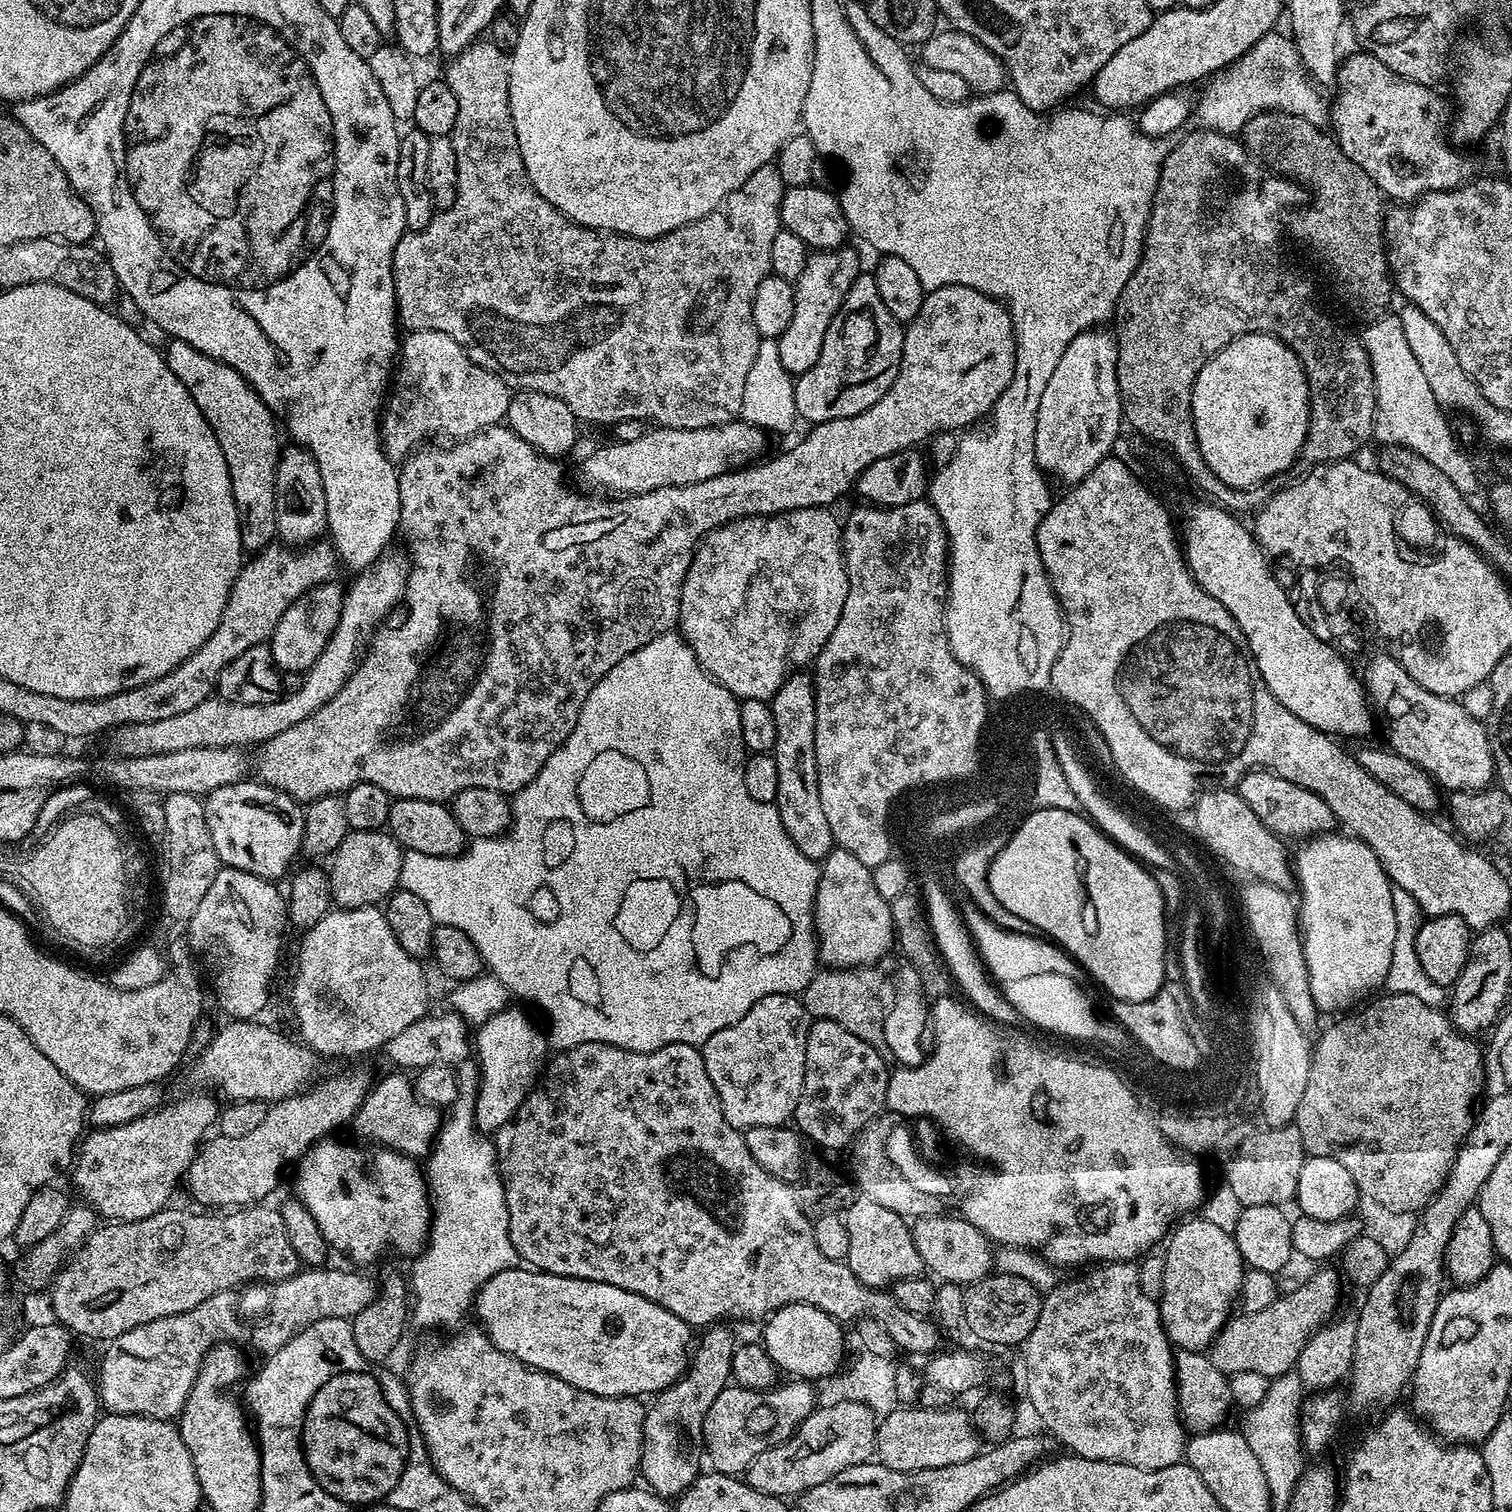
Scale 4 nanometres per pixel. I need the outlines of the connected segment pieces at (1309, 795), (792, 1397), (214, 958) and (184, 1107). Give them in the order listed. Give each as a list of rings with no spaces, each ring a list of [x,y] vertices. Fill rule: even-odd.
[[[1267,770],[1248,772],[1240,779],[1238,791],[1242,802],[1246,802],[1246,806],[1250,806],[1254,814],[1258,814],[1261,822],[1281,838],[1289,838],[1288,836],[1311,838],[1331,833],[1335,829],[1332,827],[1337,827],[1337,818],[1322,797],[1273,772]]]
[[[792,1378],[787,1382],[789,1384],[780,1382],[763,1390],[729,1386],[722,1390],[722,1394],[718,1394],[718,1398],[714,1398],[714,1402],[710,1402],[710,1410],[706,1410],[704,1419],[702,1448],[706,1453],[707,1463],[709,1460],[712,1463],[709,1465],[715,1471],[734,1477],[747,1473],[750,1462],[754,1462],[754,1458],[758,1458],[758,1454],[762,1454],[762,1450],[770,1450],[790,1439],[802,1421],[811,1414],[812,1409],[817,1407],[816,1392],[812,1389],[815,1387],[809,1381]]]
[[[221,867],[186,924],[187,943],[191,951],[202,958],[216,1000],[229,1019],[255,1019],[268,1002],[284,928],[288,926],[287,899],[276,887],[271,880]]]
[[[190,1094],[128,1123],[89,1131],[72,1164],[72,1178],[83,1201],[112,1222],[141,1221],[160,1212],[171,1203],[178,1180],[187,1175],[204,1134],[217,1123],[219,1109],[212,1097]]]

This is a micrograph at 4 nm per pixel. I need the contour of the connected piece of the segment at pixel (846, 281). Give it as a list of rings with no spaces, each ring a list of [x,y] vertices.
[[[848,247],[813,251],[802,274],[794,281],[794,318],[790,318],[790,326],[786,326],[786,330],[776,340],[779,357],[792,378],[802,375],[806,370],[810,370],[810,366],[814,366],[814,362],[818,362],[826,330],[830,330],[830,322],[842,306],[850,286],[857,276],[861,275],[860,256]]]

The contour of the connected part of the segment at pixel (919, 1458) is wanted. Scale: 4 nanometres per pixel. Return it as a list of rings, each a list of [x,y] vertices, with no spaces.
[[[893,1407],[893,1412],[876,1425],[875,1459],[890,1470],[917,1472],[934,1470],[938,1466],[954,1466],[974,1458],[982,1448],[980,1435],[972,1425],[971,1415],[967,1411],[959,1412],[957,1408]]]

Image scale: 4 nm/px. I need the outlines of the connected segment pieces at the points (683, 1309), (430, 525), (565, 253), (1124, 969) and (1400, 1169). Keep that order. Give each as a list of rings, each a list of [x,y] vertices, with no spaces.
[[[586,1042],[557,1051],[545,1067],[538,1083],[525,1095],[518,1111],[494,1133],[494,1143],[496,1166],[500,1169],[500,1181],[504,1184],[510,1242],[514,1242],[514,1250],[521,1261],[533,1269],[555,1276],[602,1282],[618,1286],[622,1290],[630,1290],[670,1310],[670,1314],[678,1314],[682,1322],[692,1325],[696,1330],[728,1322],[731,1316],[736,1320],[760,1322],[779,1308],[791,1304],[809,1304],[841,1322],[855,1322],[865,1318],[878,1322],[878,1326],[882,1326],[886,1334],[894,1338],[897,1349],[903,1351],[905,1348],[908,1352],[932,1354],[941,1347],[941,1329],[931,1319],[906,1310],[891,1291],[866,1287],[862,1282],[858,1282],[858,1278],[854,1278],[844,1260],[831,1260],[826,1258],[826,1254],[822,1254],[822,1250],[818,1250],[818,1242],[814,1242],[812,1221],[806,1218],[806,1214],[802,1214],[795,1187],[766,1174],[766,1170],[762,1170],[762,1166],[754,1162],[750,1150],[746,1150],[741,1129],[726,1122],[718,1090],[714,1090],[714,1082],[710,1082],[710,1074],[706,1074],[704,1054],[697,1045],[671,1044],[653,1052],[631,1052],[625,1048],[616,1048],[613,1044]]]
[[[947,284],[927,293],[922,302],[922,310],[918,310],[914,319],[907,321],[898,378],[894,378],[890,390],[886,390],[886,394],[882,394],[882,398],[874,402],[870,410],[862,410],[862,414],[854,414],[850,418],[834,418],[830,422],[813,424],[793,448],[788,448],[769,460],[761,459],[759,462],[723,472],[721,476],[706,478],[706,482],[666,486],[650,490],[641,496],[591,500],[588,496],[571,492],[564,485],[564,472],[560,469],[559,459],[543,456],[538,450],[534,450],[534,446],[530,446],[530,442],[522,442],[522,438],[518,438],[518,434],[514,434],[507,426],[483,428],[473,436],[449,443],[452,444],[449,448],[417,448],[398,468],[398,532],[401,537],[404,535],[404,540],[408,543],[406,555],[410,561],[408,584],[404,587],[402,601],[404,617],[396,625],[385,622],[377,628],[376,635],[372,637],[356,669],[350,674],[342,690],[338,690],[338,694],[334,694],[334,698],[326,702],[326,706],[314,710],[310,718],[302,718],[298,726],[290,726],[290,730],[282,730],[282,734],[274,734],[274,738],[259,745],[257,752],[260,753],[257,754],[256,760],[254,756],[255,779],[301,802],[345,794],[359,783],[380,786],[392,798],[418,798],[439,804],[450,802],[462,790],[471,788],[498,790],[505,794],[522,791],[536,777],[538,770],[546,766],[546,758],[550,758],[550,754],[554,754],[554,750],[558,750],[558,746],[562,746],[562,742],[566,742],[569,734],[576,729],[582,702],[586,702],[590,690],[598,686],[603,676],[610,674],[610,670],[614,670],[614,666],[618,666],[618,662],[622,662],[626,654],[634,654],[634,650],[646,646],[646,642],[677,627],[680,618],[680,591],[696,553],[696,545],[704,537],[715,528],[721,528],[731,520],[741,520],[743,516],[780,516],[784,512],[803,508],[832,506],[839,496],[853,491],[856,480],[864,473],[866,466],[870,466],[870,462],[878,462],[878,458],[886,458],[907,448],[915,449],[920,446],[916,444],[922,443],[927,436],[932,436],[935,432],[952,432],[955,428],[964,430],[975,425],[972,423],[979,416],[987,417],[998,402],[1002,390],[1010,386],[1010,378],[1014,378],[1015,361],[1016,335],[1008,305],[970,286]]]
[[[477,42],[466,50],[453,55],[447,62],[446,79],[454,98],[458,98],[458,122],[454,122],[451,137],[454,154],[458,158],[458,186],[451,208],[437,211],[432,221],[424,228],[405,231],[398,242],[392,259],[392,278],[396,291],[396,315],[405,329],[421,332],[429,328],[442,334],[450,334],[458,346],[478,366],[496,373],[509,389],[550,394],[566,406],[576,416],[577,421],[588,424],[608,424],[615,426],[623,420],[643,420],[657,428],[681,428],[698,430],[716,428],[728,424],[741,415],[750,366],[758,354],[761,337],[754,326],[752,307],[754,290],[758,282],[766,278],[772,270],[770,253],[774,234],[782,230],[780,207],[784,197],[784,184],[779,170],[772,164],[762,166],[738,186],[706,218],[690,222],[678,230],[670,230],[653,240],[639,240],[629,236],[617,236],[614,232],[595,232],[566,218],[557,208],[550,206],[530,182],[522,154],[518,150],[518,134],[514,134],[514,118],[510,118],[510,98],[508,97],[509,57],[505,49],[495,42]]]
[[[1053,808],[1038,809],[1036,813],[1023,817],[1019,823],[1020,825],[1017,826],[1016,830],[1014,828],[1011,833],[1004,849],[994,859],[995,885],[998,894],[1005,899],[1004,904],[1012,907],[1013,911],[1029,915],[1035,923],[1048,928],[1052,936],[1060,936],[1060,940],[1064,940],[1064,944],[1068,944],[1068,948],[1072,948],[1072,952],[1076,952],[1076,956],[1080,956],[1080,960],[1084,960],[1084,964],[1088,964],[1088,968],[1092,968],[1092,972],[1096,972],[1096,976],[1100,976],[1100,980],[1104,980],[1103,990],[1109,997],[1142,1002],[1161,991],[1165,987],[1164,951],[1168,948],[1168,932],[1164,929],[1164,916],[1166,917],[1164,907],[1165,889],[1151,876],[1153,873],[1136,856],[1124,851],[1119,844],[1109,839],[1092,820],[1085,818],[1080,812],[1067,812],[1066,810],[1054,810]]]
[[[1394,992],[1380,995],[1368,1002],[1373,1002],[1373,1004],[1365,1003],[1363,1006],[1357,1007],[1351,1014],[1344,1014],[1333,1019],[1336,1021],[1321,1034],[1320,1041],[1315,1041],[1310,1062],[1310,1078],[1306,1091],[1302,1094],[1302,1102],[1298,1102],[1294,1123],[1298,1134],[1302,1134],[1305,1153],[1308,1156],[1334,1158],[1338,1162],[1342,1162],[1342,1166],[1346,1166],[1350,1178],[1354,1178],[1361,1196],[1374,1198],[1375,1202],[1386,1206],[1388,1210],[1416,1214],[1434,1199],[1445,1180],[1448,1179],[1448,1172],[1456,1161],[1456,1151],[1463,1144],[1468,1136],[1468,1131],[1472,1128],[1474,1109],[1481,1099],[1484,1086],[1484,1054],[1481,1045],[1476,1045],[1472,1041],[1475,1039],[1471,1035],[1460,1032],[1452,1025],[1447,1011],[1422,1002],[1422,998],[1418,998],[1414,994]]]

